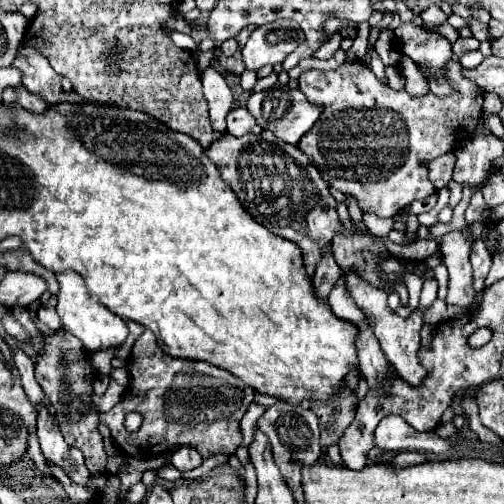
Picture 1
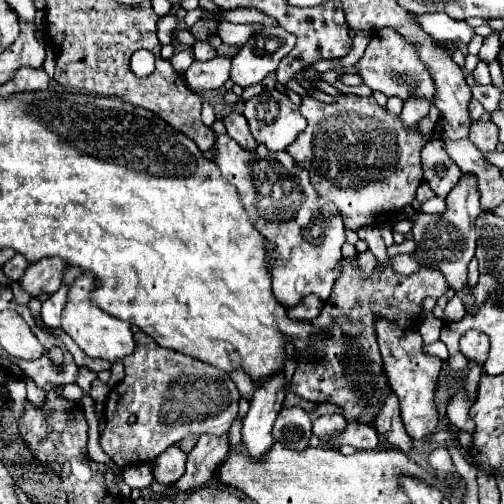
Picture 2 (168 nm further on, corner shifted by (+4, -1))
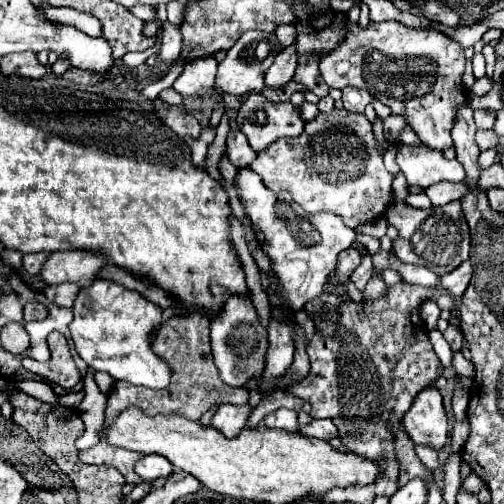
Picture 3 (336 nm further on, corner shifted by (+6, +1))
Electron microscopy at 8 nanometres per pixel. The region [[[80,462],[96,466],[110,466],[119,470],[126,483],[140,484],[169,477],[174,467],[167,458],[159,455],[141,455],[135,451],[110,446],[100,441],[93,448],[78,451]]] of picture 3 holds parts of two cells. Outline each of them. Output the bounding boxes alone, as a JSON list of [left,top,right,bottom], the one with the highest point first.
[[78,441,144,484],[134,454,174,483]]

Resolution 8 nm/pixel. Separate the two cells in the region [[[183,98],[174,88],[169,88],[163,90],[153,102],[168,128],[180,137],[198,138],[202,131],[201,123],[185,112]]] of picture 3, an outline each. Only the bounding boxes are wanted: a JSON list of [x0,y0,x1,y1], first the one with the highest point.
[[159,88,183,106],[153,97,202,138]]

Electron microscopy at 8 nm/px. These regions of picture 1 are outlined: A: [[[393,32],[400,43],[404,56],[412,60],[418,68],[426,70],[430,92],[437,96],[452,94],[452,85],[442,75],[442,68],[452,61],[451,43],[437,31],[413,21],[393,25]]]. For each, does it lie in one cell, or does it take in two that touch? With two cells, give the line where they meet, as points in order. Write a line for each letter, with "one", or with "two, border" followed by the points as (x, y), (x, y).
A: one

